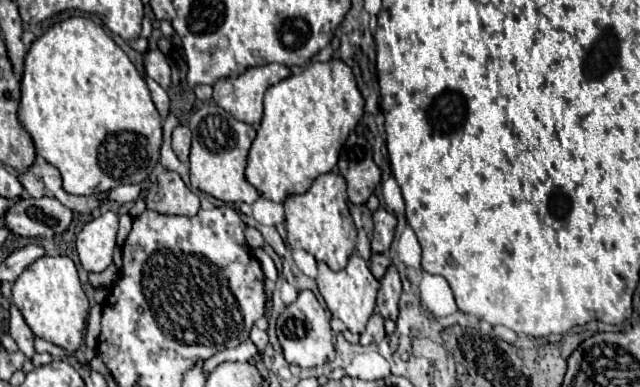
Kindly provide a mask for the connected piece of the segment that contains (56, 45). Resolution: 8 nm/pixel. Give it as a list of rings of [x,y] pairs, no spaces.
[[[72,17],[72,19],[66,19],[58,25],[54,25],[52,29],[48,29],[42,37],[38,37],[28,55],[26,55],[26,73],[24,73],[24,79],[22,79],[22,101],[20,101],[20,123],[24,125],[24,129],[30,133],[34,145],[38,147],[40,155],[50,163],[54,165],[62,179],[64,179],[64,191],[70,193],[70,195],[94,195],[94,193],[100,193],[100,191],[108,191],[108,189],[114,189],[118,185],[134,185],[134,183],[144,183],[154,165],[158,163],[158,157],[160,157],[160,145],[162,145],[162,117],[160,113],[156,111],[156,105],[152,103],[152,97],[150,97],[150,91],[142,79],[142,75],[136,71],[136,67],[132,65],[132,61],[126,57],[126,53],[112,41],[110,35],[106,35],[104,27],[94,23],[92,19],[88,17]]]

